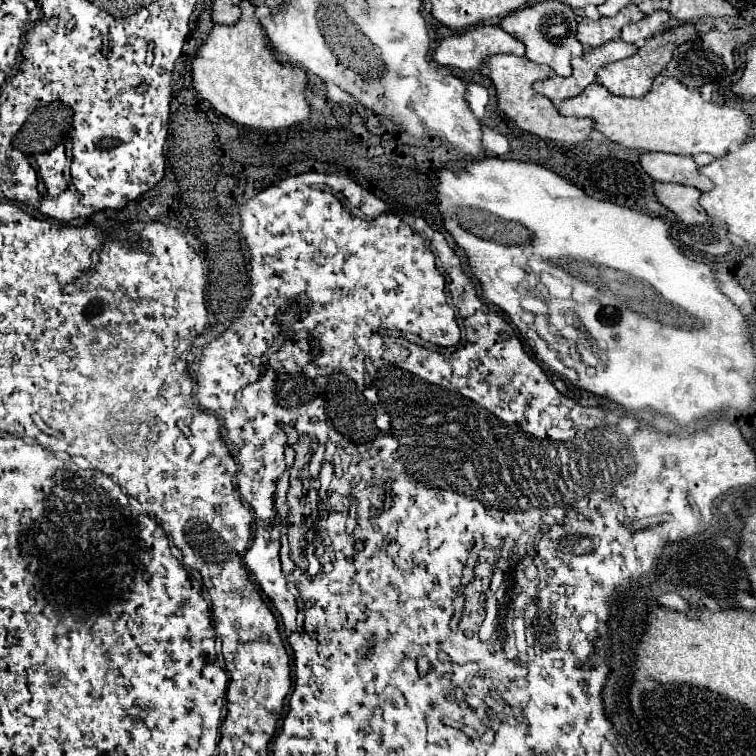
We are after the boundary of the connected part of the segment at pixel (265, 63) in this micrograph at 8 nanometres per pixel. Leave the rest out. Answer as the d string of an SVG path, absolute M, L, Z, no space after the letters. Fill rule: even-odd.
M250 1L240 3L242 17L236 25L214 25L212 33L192 61L192 79L196 91L212 103L212 107L238 125L278 131L294 127L310 117L306 101L308 77L292 65L282 65L272 55L260 23L254 17Z

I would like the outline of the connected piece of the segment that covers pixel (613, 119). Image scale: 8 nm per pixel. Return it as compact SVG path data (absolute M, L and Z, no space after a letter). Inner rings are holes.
M658 75L652 91L640 99L616 97L602 85L588 85L580 95L564 101L558 111L562 115L592 119L596 129L610 141L638 151L662 151L674 155L710 153L718 159L734 145L742 145L752 133L752 121L744 111L704 101L700 91L692 91L676 77L666 75Z

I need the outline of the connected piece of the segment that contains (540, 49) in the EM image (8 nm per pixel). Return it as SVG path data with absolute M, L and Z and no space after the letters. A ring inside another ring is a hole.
M544 1L534 7L520 9L516 13L510 13L508 17L502 19L502 29L510 35L514 35L518 41L526 45L526 57L534 63L542 63L554 69L556 75L570 77L572 73L572 59L582 57L584 47L576 39L576 15L568 5L562 5L558 1Z

